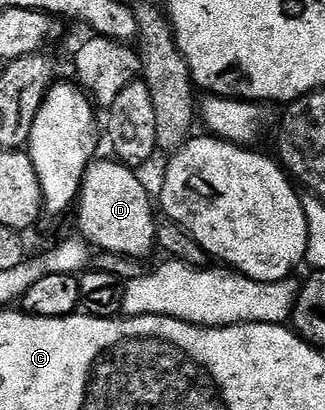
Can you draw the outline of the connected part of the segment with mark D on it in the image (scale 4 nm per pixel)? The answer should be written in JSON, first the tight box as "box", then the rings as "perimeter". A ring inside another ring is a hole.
{"box":[77,160,157,259],"perimeter":[[[118,160],[99,161],[92,161],[87,167],[77,194],[78,233],[100,251],[150,259],[151,249],[154,251],[157,246],[156,207],[152,195],[151,198],[147,195],[142,180],[135,175],[138,173],[132,167]]]}

